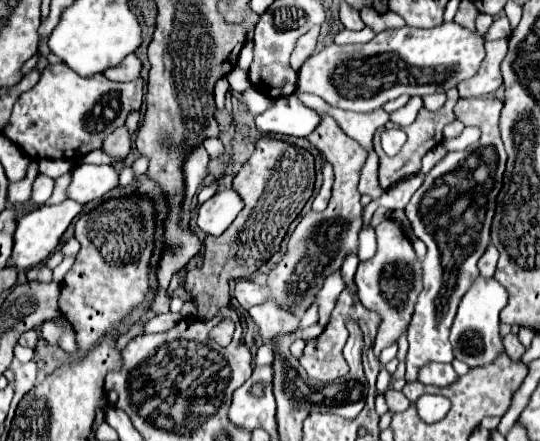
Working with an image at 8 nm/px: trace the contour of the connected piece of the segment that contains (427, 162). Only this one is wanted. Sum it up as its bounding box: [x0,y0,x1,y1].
[421,144,447,174]

